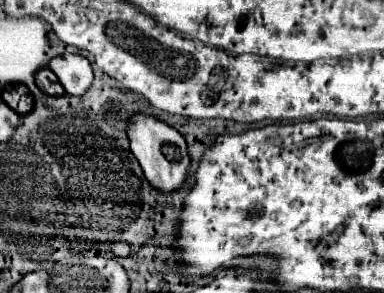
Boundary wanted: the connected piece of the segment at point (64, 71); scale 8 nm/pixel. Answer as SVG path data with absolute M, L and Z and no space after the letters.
M64 53L50 61L50 69L70 95L84 95L92 85L92 65L84 55Z

